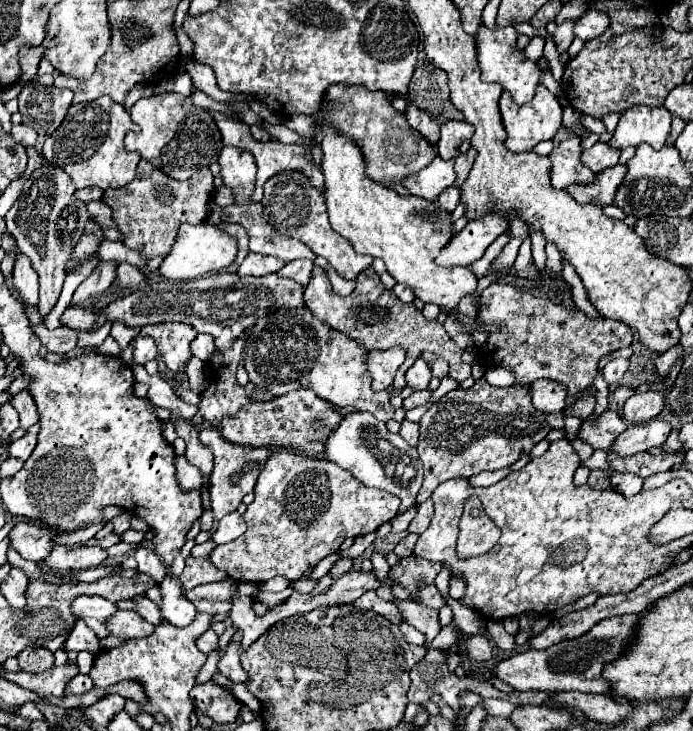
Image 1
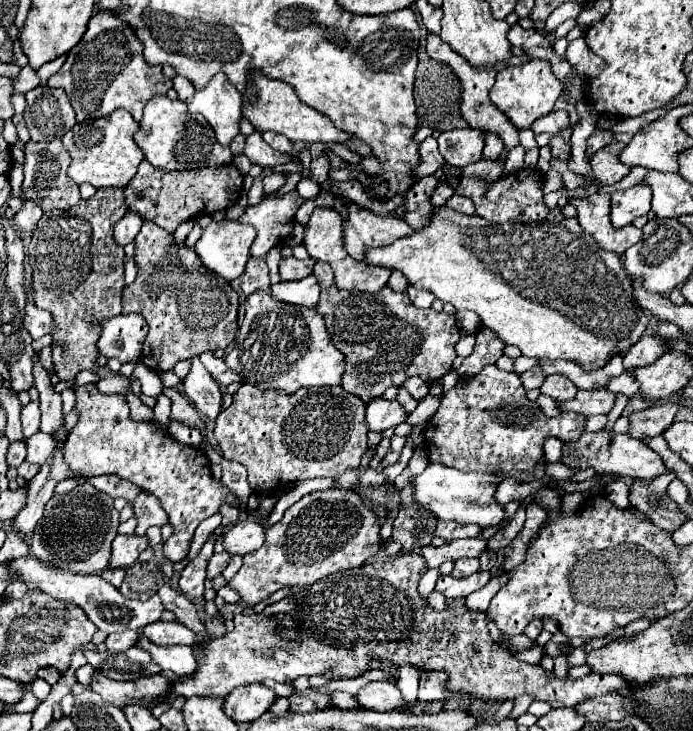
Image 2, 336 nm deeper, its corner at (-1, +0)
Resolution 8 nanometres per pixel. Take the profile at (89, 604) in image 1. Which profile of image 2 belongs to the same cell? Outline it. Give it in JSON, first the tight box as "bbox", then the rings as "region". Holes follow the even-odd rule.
{"bbox":[137,629,197,677],"region":[[[141,629],[137,631],[139,639],[137,639],[137,647],[143,647],[153,663],[157,663],[163,671],[173,671],[181,677],[193,675],[197,671],[197,661],[193,657],[191,647],[181,647],[181,645],[171,645],[171,647],[159,647],[155,643],[151,643],[147,637],[143,637]]]}

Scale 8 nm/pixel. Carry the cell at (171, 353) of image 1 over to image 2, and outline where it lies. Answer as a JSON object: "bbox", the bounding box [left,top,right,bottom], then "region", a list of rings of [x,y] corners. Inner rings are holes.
{"bbox":[183,357,221,419],"region":[[[199,357],[191,359],[191,371],[183,379],[183,391],[197,411],[209,419],[215,419],[221,411],[221,391],[211,379],[207,369],[201,365]]]}

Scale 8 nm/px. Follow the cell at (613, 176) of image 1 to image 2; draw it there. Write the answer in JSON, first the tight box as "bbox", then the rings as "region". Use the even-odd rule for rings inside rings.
{"bbox":[611,185,651,227],"region":[[[633,185],[625,191],[611,195],[611,223],[613,227],[625,227],[633,219],[647,215],[651,209],[651,189],[647,185]]]}

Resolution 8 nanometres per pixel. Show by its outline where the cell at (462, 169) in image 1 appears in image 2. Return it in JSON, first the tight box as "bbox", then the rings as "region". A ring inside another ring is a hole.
{"bbox":[447,193,475,215],"region":[[[453,193],[453,199],[447,199],[447,207],[459,211],[459,213],[465,213],[465,215],[473,215],[475,213],[475,205],[471,199],[463,197],[463,195],[455,195]]]}

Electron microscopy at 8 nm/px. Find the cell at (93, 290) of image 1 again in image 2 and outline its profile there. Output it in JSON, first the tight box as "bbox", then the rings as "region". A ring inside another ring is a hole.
{"bbox":[113,211,143,247],"region":[[[127,211],[125,217],[115,225],[115,235],[113,235],[115,243],[121,245],[121,247],[125,247],[127,243],[133,243],[133,239],[139,233],[141,225],[143,225],[143,219],[139,217],[139,213]]]}

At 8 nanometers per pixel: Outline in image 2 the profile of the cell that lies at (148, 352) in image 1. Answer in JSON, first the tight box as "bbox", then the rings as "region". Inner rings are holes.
{"bbox":[99,315,147,363],"region":[[[117,315],[103,321],[103,333],[99,337],[99,353],[103,357],[115,357],[121,363],[139,361],[143,353],[143,339],[147,337],[147,323],[141,315]]]}

